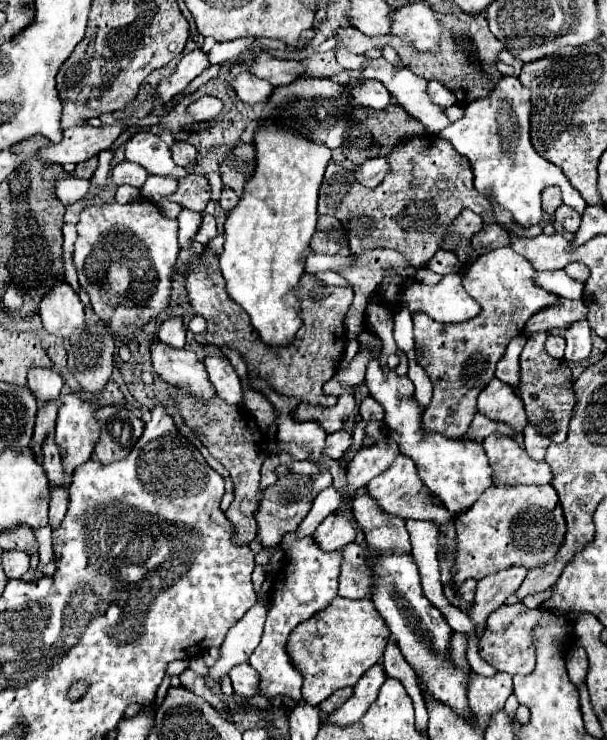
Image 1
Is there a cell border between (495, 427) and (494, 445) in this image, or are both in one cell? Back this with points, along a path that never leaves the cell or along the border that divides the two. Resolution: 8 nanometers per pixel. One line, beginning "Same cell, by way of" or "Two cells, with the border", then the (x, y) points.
Two cells, with the border (482, 442), (487, 436), (490, 436), (491, 434), (502, 434), (503, 436), (510, 436), (513, 440), (516, 440), (520, 445), (522, 445)

